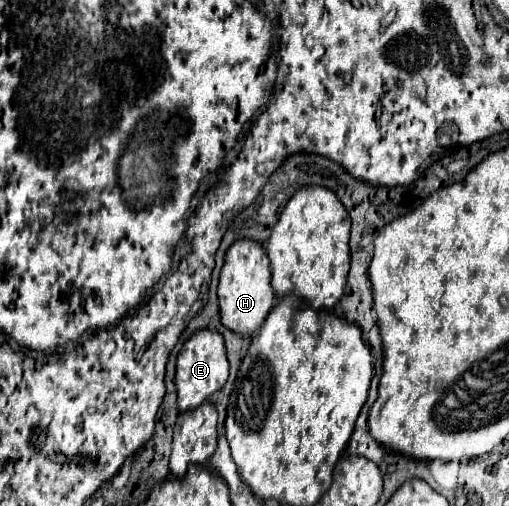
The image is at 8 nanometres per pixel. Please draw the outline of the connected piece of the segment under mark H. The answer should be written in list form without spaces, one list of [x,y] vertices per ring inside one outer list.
[[[241,239],[229,247],[217,289],[219,309],[221,309],[219,317],[227,329],[231,329],[233,333],[241,333],[243,337],[251,337],[261,329],[267,313],[275,305],[275,293],[269,285],[269,277],[271,277],[269,257],[261,243],[251,239]]]

